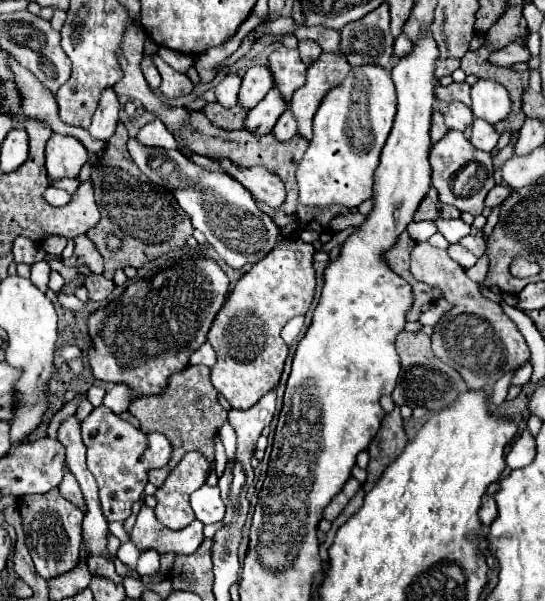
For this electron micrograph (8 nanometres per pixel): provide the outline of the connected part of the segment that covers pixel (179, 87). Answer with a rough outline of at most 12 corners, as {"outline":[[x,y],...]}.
{"outline":[[158,55],[152,57],[162,75],[162,95],[188,95],[192,81],[174,71]]}

